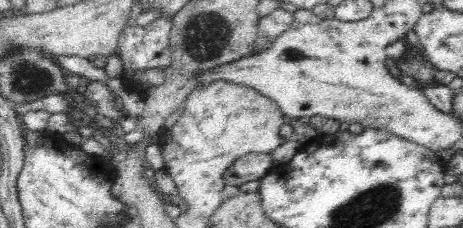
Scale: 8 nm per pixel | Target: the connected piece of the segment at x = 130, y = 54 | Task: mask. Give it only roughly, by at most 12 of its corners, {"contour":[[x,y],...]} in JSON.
{"contour":[[157,18],[119,36],[127,72],[170,65],[172,22]]}

